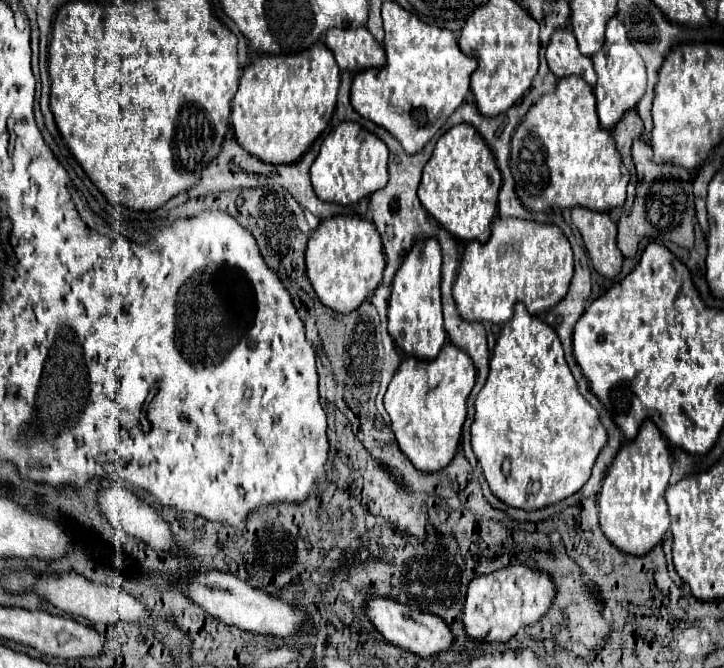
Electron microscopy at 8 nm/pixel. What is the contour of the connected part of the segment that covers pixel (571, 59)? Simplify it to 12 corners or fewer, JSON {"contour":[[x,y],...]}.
{"contour":[[556,30],[546,60],[556,78],[596,82],[592,60],[570,30]]}

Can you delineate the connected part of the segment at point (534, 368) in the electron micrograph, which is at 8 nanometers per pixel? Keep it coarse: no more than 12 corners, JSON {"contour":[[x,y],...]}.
{"contour":[[516,304],[476,400],[492,494],[578,492],[608,440],[550,326]]}

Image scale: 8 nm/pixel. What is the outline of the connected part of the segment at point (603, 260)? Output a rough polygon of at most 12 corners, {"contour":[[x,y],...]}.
{"contour":[[572,208],[594,270],[614,278],[624,260],[608,214]]}

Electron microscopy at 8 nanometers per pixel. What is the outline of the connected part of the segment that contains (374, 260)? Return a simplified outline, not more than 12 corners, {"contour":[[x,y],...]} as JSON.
{"contour":[[364,218],[320,222],[306,274],[320,302],[348,314],[384,272]]}

